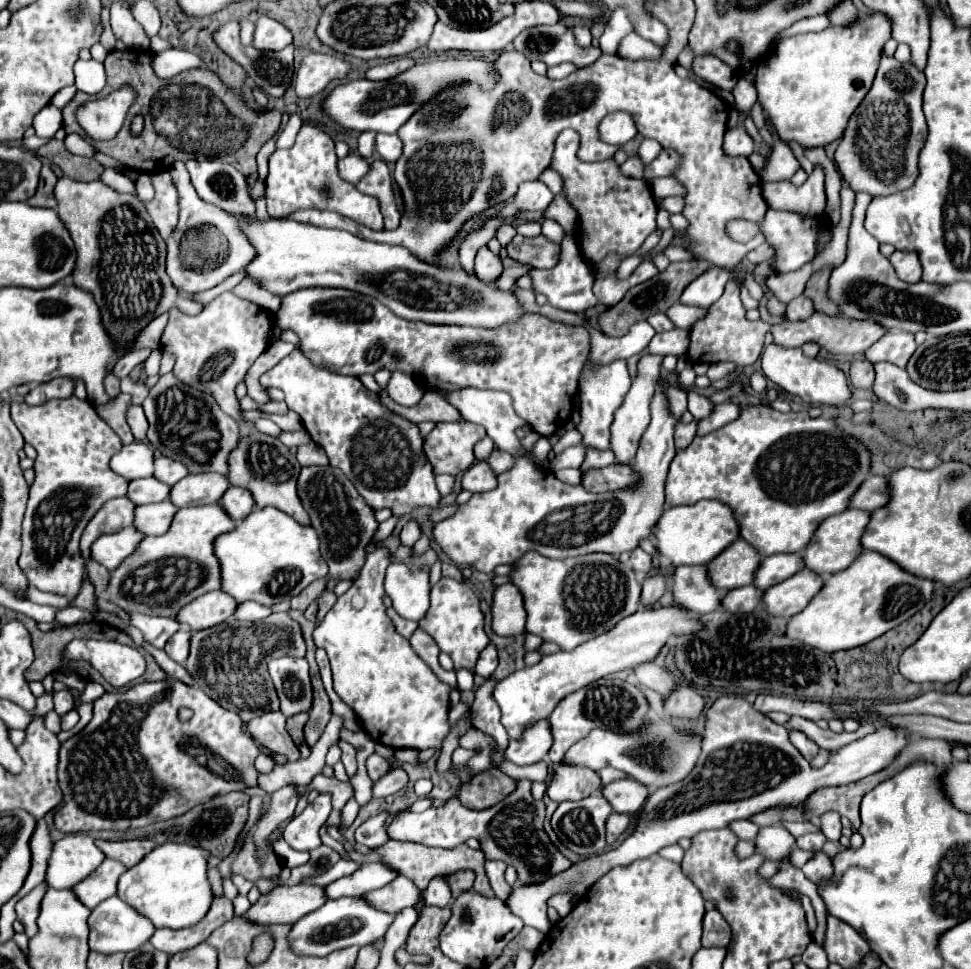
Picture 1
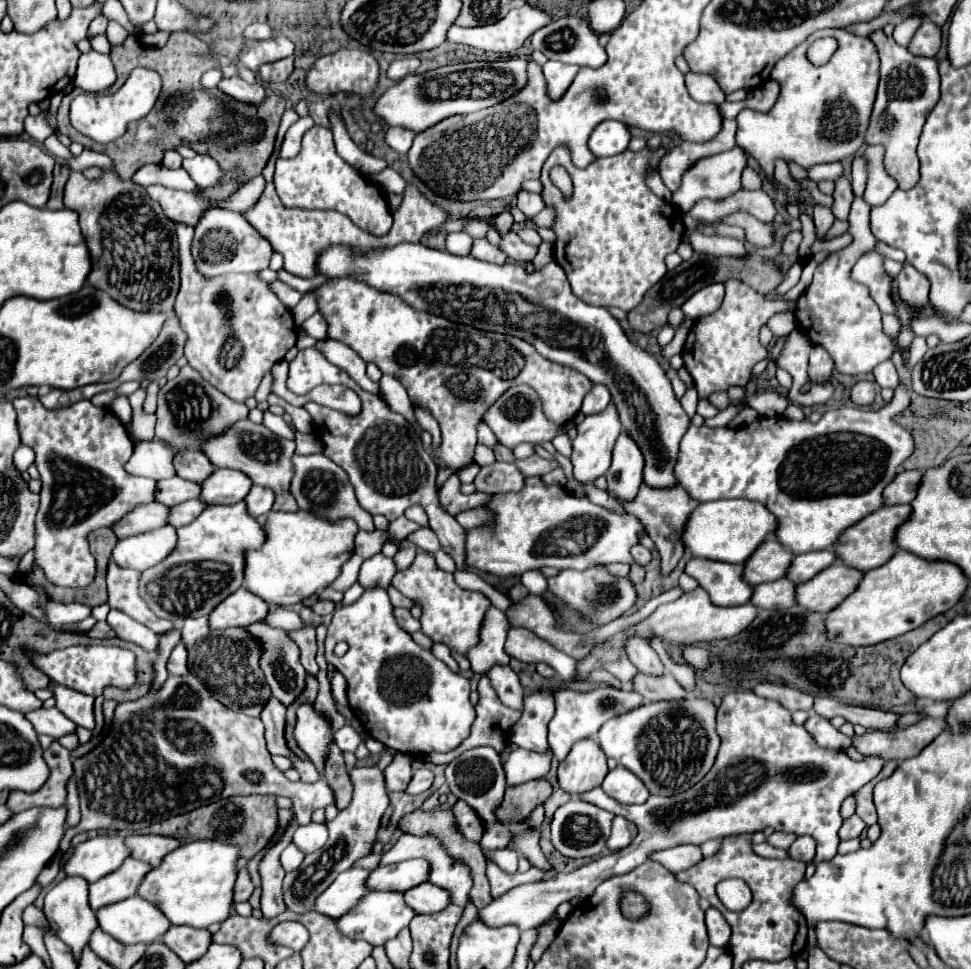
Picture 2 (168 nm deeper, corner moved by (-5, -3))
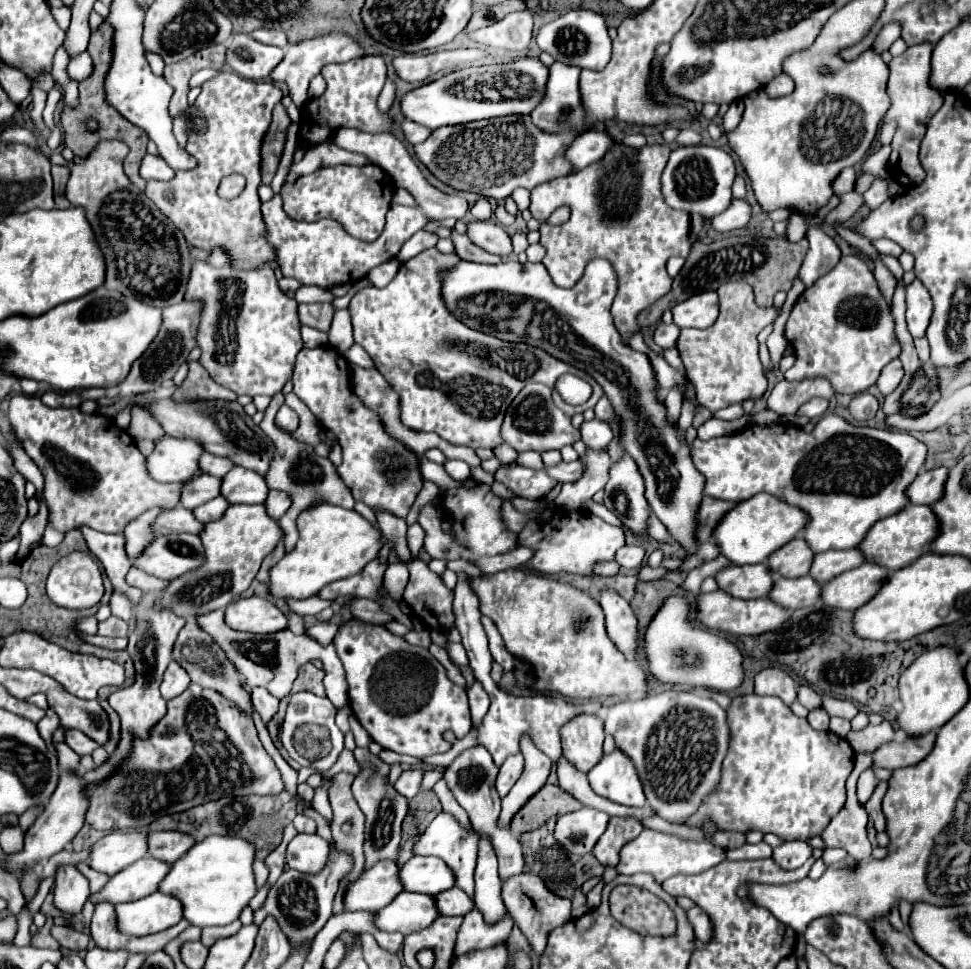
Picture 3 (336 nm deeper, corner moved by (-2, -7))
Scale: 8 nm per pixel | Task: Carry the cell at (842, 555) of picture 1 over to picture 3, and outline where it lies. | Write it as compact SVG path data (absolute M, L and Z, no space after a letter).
M910 504L904 510L900 510L898 514L876 522L858 548L862 550L862 554L866 556L868 562L886 566L888 570L894 572L898 568L912 564L918 556L928 552L930 542L934 542L934 538L938 538L938 530L940 530L938 516L934 514L934 510L930 510L930 506Z

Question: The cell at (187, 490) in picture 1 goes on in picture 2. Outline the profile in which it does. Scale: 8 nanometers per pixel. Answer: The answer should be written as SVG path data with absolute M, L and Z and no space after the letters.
M215 468L213 474L201 484L201 502L205 504L235 504L241 502L253 482L239 470Z

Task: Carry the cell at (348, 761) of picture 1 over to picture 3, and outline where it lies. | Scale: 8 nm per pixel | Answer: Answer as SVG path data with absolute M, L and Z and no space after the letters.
M334 848L330 852L330 860L328 860L326 868L316 876L308 876L298 870L284 870L282 876L276 880L276 884L272 886L266 906L260 908L264 912L264 918L266 916L276 918L276 922L278 922L280 930L286 934L290 946L298 948L300 944L308 944L332 916L332 902L334 902L334 894L338 890L338 882L344 874L348 874L352 870L352 864L354 862L348 854L340 854Z

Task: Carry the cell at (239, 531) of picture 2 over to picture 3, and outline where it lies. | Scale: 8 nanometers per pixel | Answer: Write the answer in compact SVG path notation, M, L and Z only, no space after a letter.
M234 504L226 514L206 524L200 534L206 548L206 564L194 572L188 572L170 582L168 588L160 590L156 598L156 608L174 610L178 616L192 618L210 610L226 608L234 598L238 598L254 580L260 570L262 560L278 546L284 530L280 524L266 514L264 504Z

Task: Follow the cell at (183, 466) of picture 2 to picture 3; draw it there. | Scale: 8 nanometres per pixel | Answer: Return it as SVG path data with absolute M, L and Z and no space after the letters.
M204 454L200 458L200 470L204 474L212 474L212 476L226 476L230 470L234 468L234 462L230 462L230 458L218 458L214 454Z

